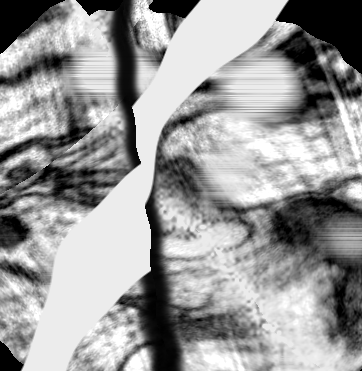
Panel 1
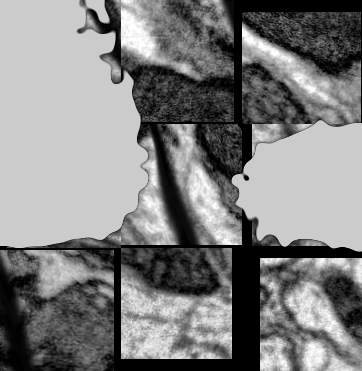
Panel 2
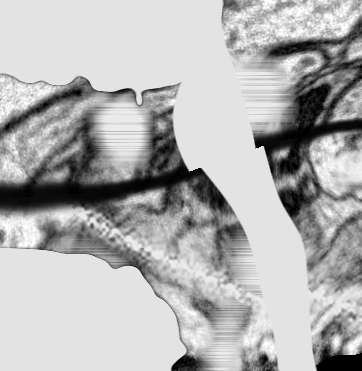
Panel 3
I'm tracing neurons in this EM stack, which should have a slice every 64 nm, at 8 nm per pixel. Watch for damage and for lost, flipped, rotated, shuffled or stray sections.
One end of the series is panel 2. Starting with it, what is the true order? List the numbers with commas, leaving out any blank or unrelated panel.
2, 3, 1

